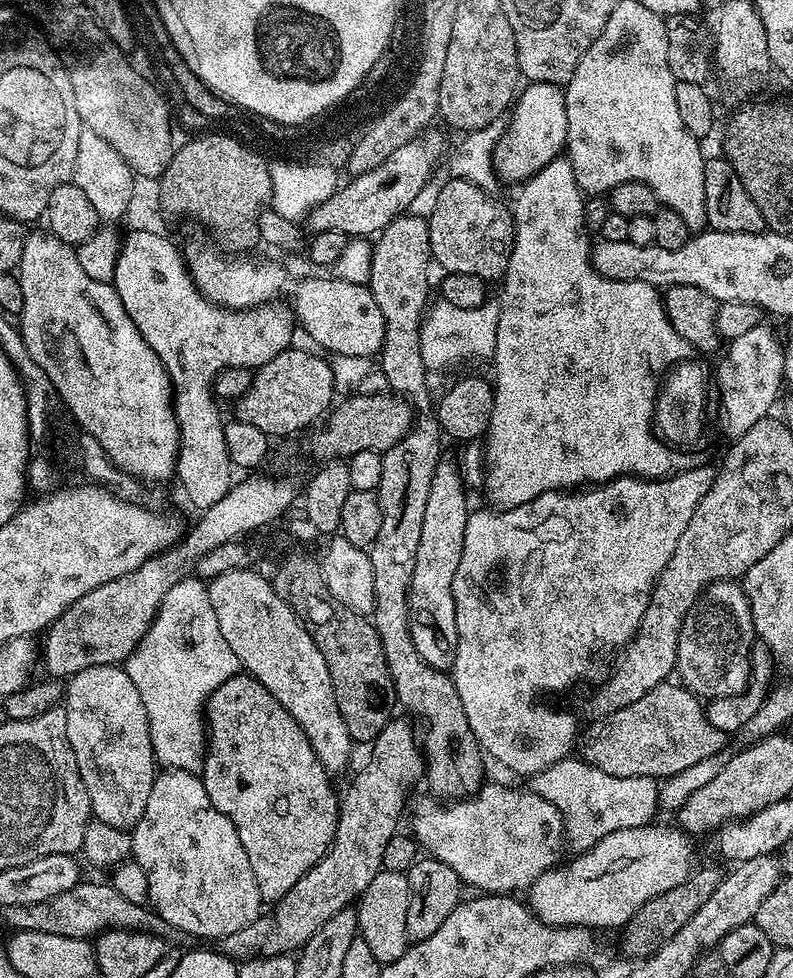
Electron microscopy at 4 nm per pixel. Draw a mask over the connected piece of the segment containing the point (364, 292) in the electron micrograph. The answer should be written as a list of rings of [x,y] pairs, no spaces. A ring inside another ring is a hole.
[[[328,276],[297,282],[290,307],[299,327],[301,324],[312,335],[317,349],[329,348],[329,353],[338,356],[375,357],[384,341],[384,323],[382,310],[378,310],[378,302],[374,302],[374,294],[367,284],[355,284]]]

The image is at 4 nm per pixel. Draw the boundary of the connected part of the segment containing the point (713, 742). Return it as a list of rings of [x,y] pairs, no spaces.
[[[679,682],[654,686],[638,702],[610,712],[595,726],[585,736],[583,733],[579,755],[590,766],[614,774],[614,778],[667,778],[696,766],[704,758],[723,753],[726,748],[726,734],[710,726],[701,697]]]

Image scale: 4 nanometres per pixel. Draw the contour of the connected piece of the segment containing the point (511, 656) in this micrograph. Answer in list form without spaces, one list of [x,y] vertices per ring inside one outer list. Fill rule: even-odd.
[[[703,466],[686,468],[667,478],[620,476],[607,484],[588,486],[583,490],[544,492],[522,506],[492,511],[493,513],[473,511],[469,515],[462,542],[462,562],[458,562],[458,570],[454,574],[454,602],[458,618],[458,654],[454,665],[454,683],[458,690],[458,698],[462,698],[462,710],[470,722],[470,730],[480,743],[481,749],[491,759],[493,756],[502,767],[509,768],[525,778],[531,778],[554,766],[559,760],[567,760],[573,755],[578,744],[575,718],[568,712],[559,712],[556,708],[536,704],[536,695],[539,692],[564,692],[579,680],[598,679],[604,672],[604,663],[615,654],[616,648],[618,652],[631,642],[650,602],[656,579],[670,561],[670,556],[674,554],[679,536],[686,530],[706,490],[710,490],[713,479],[713,469]]]

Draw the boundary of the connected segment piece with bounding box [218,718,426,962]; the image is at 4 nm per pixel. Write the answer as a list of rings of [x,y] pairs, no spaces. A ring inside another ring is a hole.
[[[399,718],[389,720],[385,728],[376,735],[375,740],[371,741],[370,748],[372,748],[372,757],[365,762],[364,769],[362,769],[361,772],[349,782],[348,789],[346,789],[345,792],[342,792],[342,795],[339,797],[340,813],[338,814],[338,826],[334,830],[334,838],[332,839],[332,845],[328,848],[328,853],[325,854],[325,856],[322,857],[322,859],[319,860],[319,862],[312,867],[310,871],[307,872],[305,876],[282,897],[281,900],[275,901],[274,908],[276,908],[276,912],[265,911],[259,918],[257,918],[257,920],[250,922],[250,926],[246,926],[242,930],[234,930],[234,934],[226,934],[225,936],[219,937],[218,948],[219,951],[224,953],[224,955],[229,956],[231,960],[243,962],[258,956],[286,956],[295,953],[297,950],[303,948],[304,943],[308,941],[319,928],[326,926],[326,922],[330,922],[330,918],[334,918],[334,914],[338,914],[344,908],[353,907],[353,905],[359,901],[362,893],[366,890],[366,886],[370,886],[370,882],[374,882],[374,878],[384,867],[382,854],[386,854],[386,842],[390,842],[390,838],[397,835],[399,828],[396,827],[400,824],[400,815],[404,812],[404,803],[408,800],[408,791],[410,791],[419,780],[421,783],[422,777],[426,772],[426,761],[422,755],[421,749],[414,743],[413,725],[411,728],[411,726],[407,724],[409,721],[407,719],[404,720],[399,720]]]

